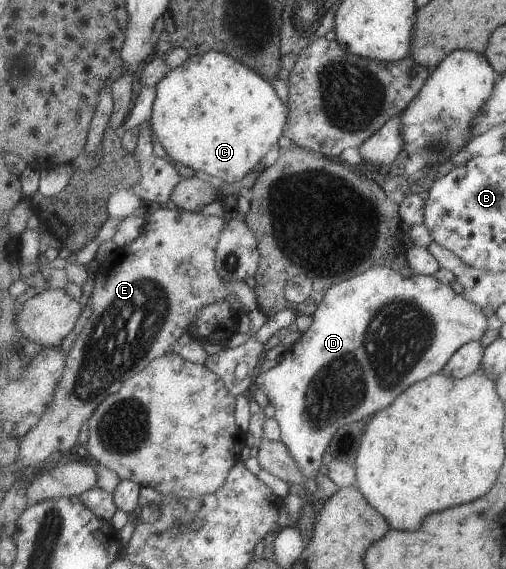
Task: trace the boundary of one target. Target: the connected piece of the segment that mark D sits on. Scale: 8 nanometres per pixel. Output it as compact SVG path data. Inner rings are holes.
M384 266L372 267L372 269L362 273L362 275L356 275L352 279L334 285L326 293L326 297L322 301L320 308L311 318L312 323L309 329L290 348L284 360L273 369L258 376L255 379L254 385L255 389L260 389L260 391L264 391L268 395L271 405L275 407L274 417L279 422L281 428L281 442L288 447L288 450L292 453L292 457L300 463L302 471L306 473L310 492L318 489L318 481L316 479L318 479L318 473L322 469L322 457L329 450L330 443L334 439L334 433L340 427L361 421L364 417L371 417L378 414L380 411L388 408L388 405L392 405L402 393L409 390L411 386L414 386L414 383L430 378L430 375L441 373L442 369L450 362L450 359L457 354L460 347L466 346L466 343L470 341L478 341L478 339L484 337L484 333L488 331L488 323L490 323L488 316L482 313L482 309L478 305L470 303L463 294L458 295L449 284L441 283L436 277L415 274L408 279L408 277L402 277L400 273L396 273L394 269Z

